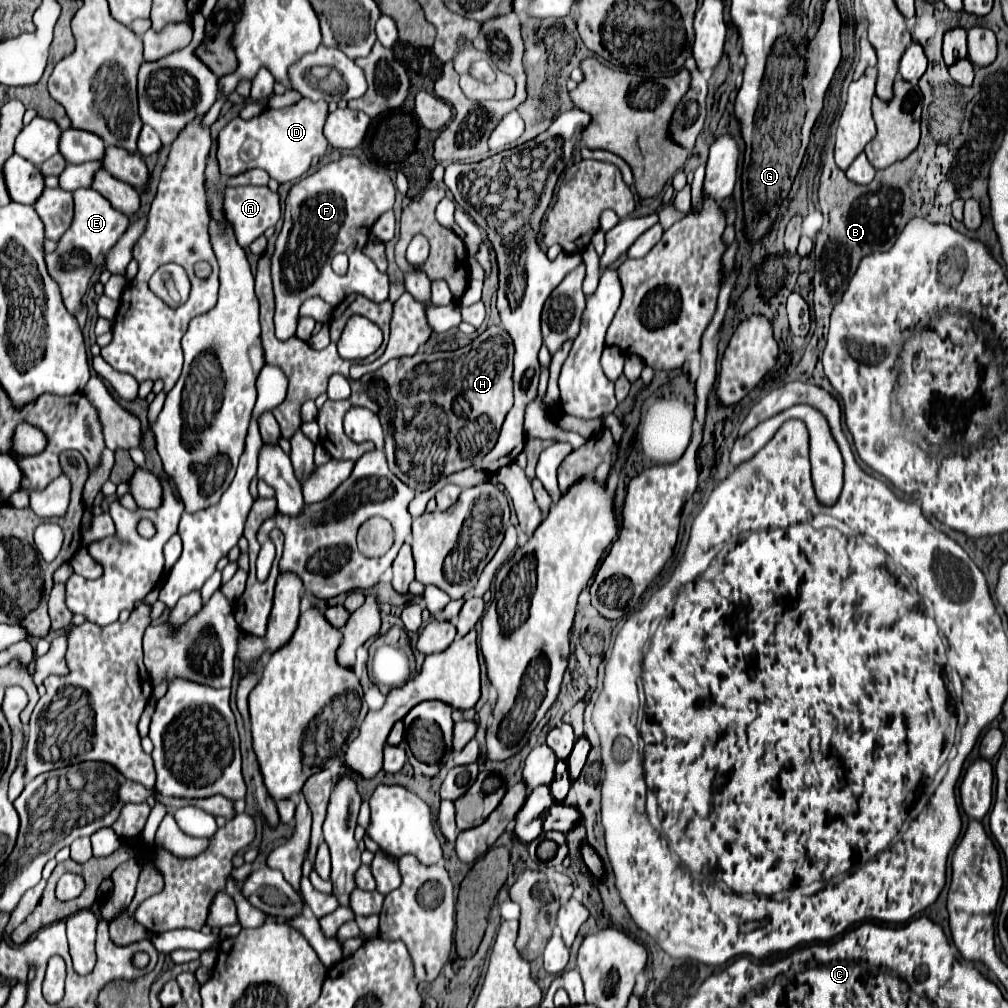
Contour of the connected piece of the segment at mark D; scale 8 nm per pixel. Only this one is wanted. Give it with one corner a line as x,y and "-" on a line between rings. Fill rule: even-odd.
303,98
299,104
289,108
265,108
251,120
243,120
239,116
233,118
217,136
217,160
221,176
227,180
251,168
261,168
281,184
301,178
311,166
311,160
315,156
321,158
327,152
327,138
323,136
327,114
329,112
325,100
313,102

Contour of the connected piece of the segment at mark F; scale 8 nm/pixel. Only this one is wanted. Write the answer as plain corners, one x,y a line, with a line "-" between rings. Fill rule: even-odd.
341,156
293,184
285,200
283,228
277,234
271,268
277,306
275,334
279,340
287,340
295,334
299,306
311,296
321,296
331,306
337,306
351,292
363,294
377,304
389,298
389,278
363,254
363,246
377,218
391,210
393,204
393,180
365,166
357,156
-
337,252
349,256
349,270
345,276
337,276
331,268
331,258

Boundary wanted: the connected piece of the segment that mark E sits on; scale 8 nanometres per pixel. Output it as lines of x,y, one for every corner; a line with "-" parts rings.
79,188
73,192
73,198
75,198
75,220
73,220
71,228
63,234
63,238
57,242
57,252
47,254
49,274
57,280
59,288
61,288
63,304
71,314
75,314
79,310
81,298
87,290
91,274
99,266
103,266
107,252
115,246
115,242
119,242
119,238
123,236
123,232
129,226
129,218
125,214
121,214
119,210
115,210
107,202
107,198
103,198
93,188

